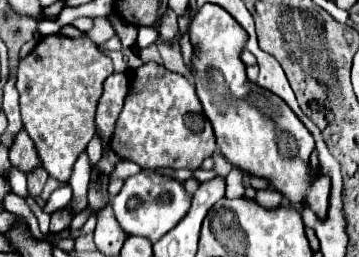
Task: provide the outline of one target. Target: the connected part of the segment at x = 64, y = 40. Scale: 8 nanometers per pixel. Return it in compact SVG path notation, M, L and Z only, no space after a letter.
M42 37L34 51L20 61L16 89L20 93L24 131L34 141L42 167L50 177L64 183L70 179L74 161L96 133L96 103L102 95L104 79L112 73L110 57L100 53L90 37Z

